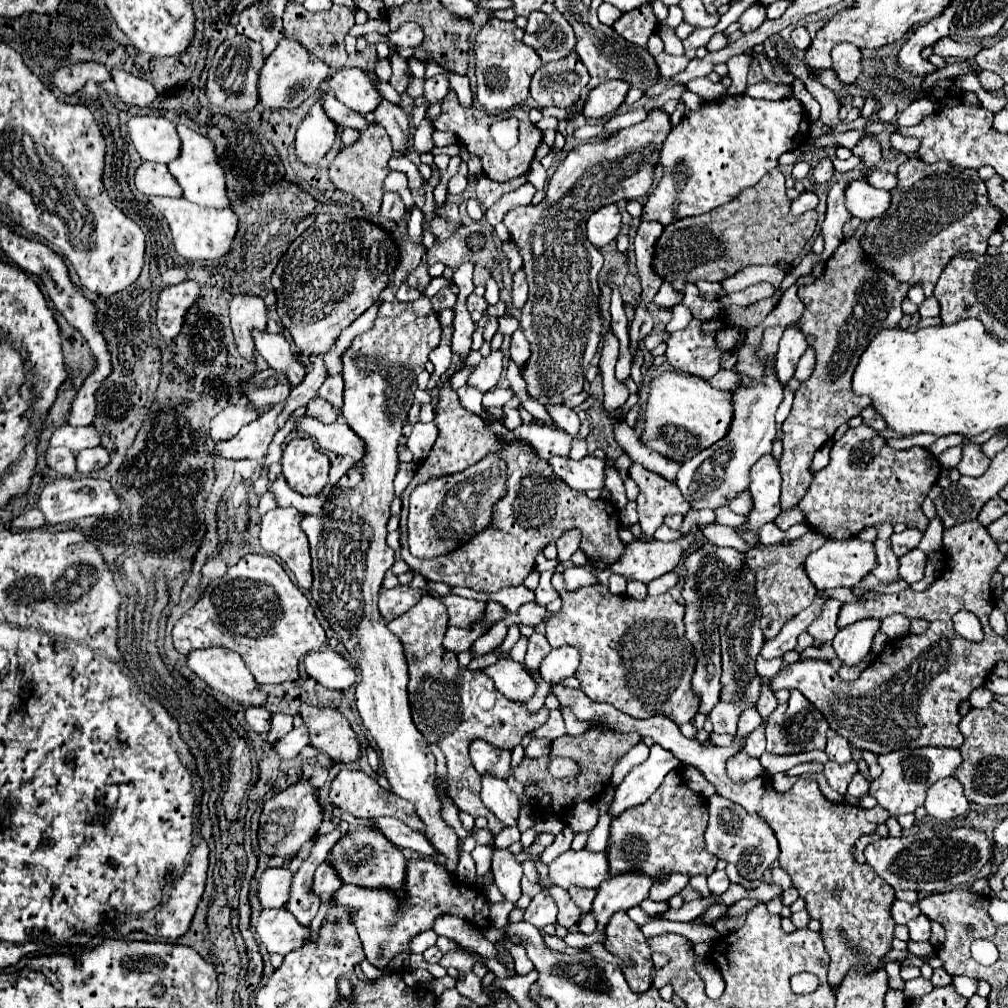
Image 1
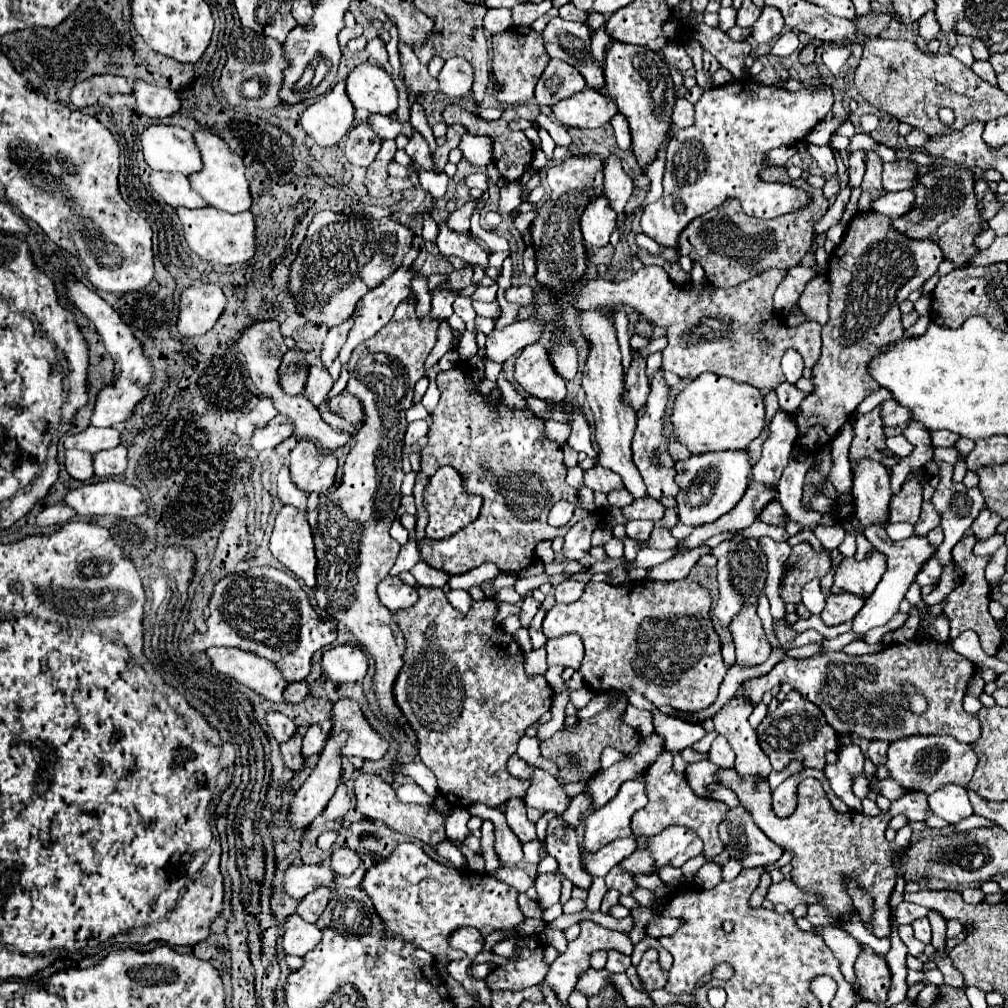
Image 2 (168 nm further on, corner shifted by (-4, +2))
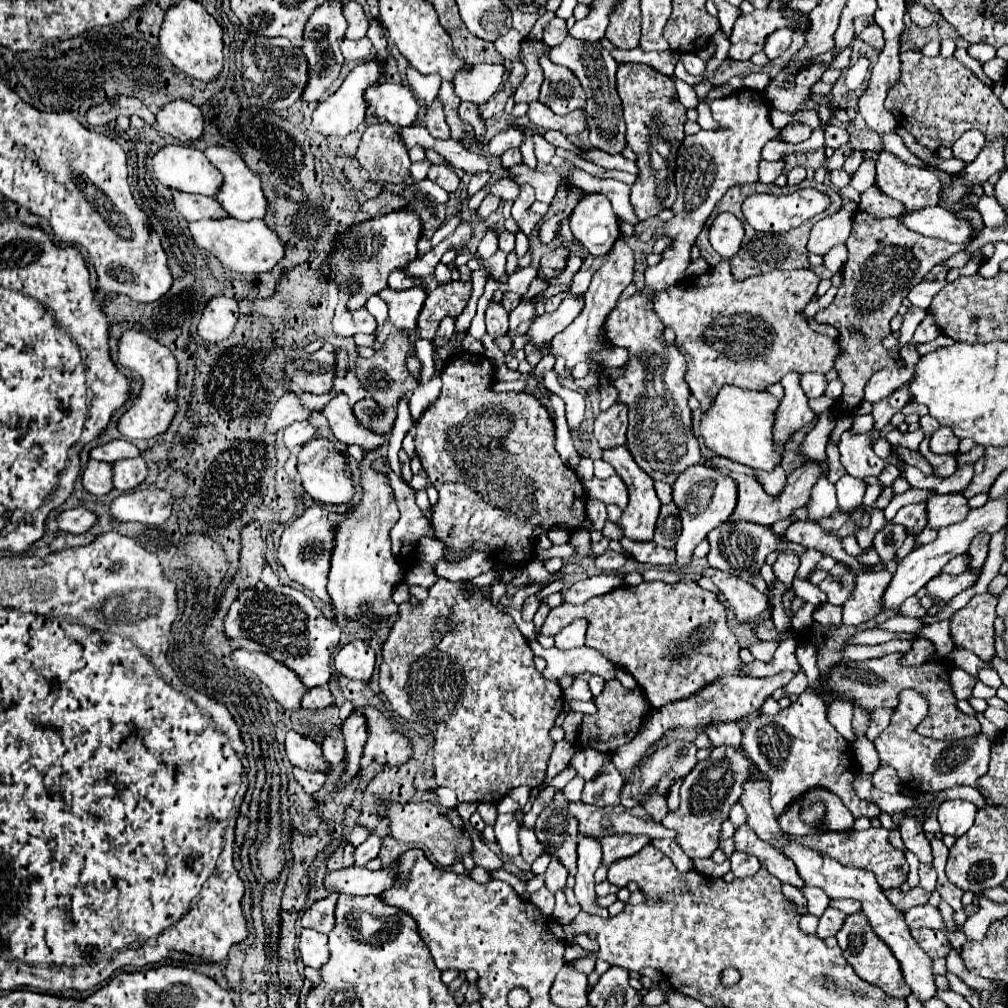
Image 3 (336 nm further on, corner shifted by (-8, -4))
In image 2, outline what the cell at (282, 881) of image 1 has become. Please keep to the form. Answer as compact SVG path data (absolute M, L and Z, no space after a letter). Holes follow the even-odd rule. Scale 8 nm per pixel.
M324 864L300 866L300 868L290 866L284 874L284 888L296 900L302 900L306 894L314 892L320 886L334 890L334 882L336 882L336 872L332 872L332 868Z

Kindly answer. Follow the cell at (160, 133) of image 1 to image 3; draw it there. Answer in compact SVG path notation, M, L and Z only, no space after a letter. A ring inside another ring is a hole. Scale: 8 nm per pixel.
M184 144L162 146L152 158L152 168L164 186L190 194L216 196L222 182L220 172L208 158L200 150Z

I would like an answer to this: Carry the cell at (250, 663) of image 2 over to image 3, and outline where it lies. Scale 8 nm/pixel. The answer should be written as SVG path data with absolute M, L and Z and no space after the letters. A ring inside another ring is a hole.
M234 650L230 658L238 668L252 672L262 684L266 684L282 708L300 708L300 698L308 688L304 688L300 678L296 678L296 674L292 674L292 670L284 664L268 658L268 654L254 654L246 650Z

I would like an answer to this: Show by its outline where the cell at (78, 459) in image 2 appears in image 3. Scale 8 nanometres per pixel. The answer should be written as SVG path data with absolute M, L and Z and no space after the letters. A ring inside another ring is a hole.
M90 458L82 472L82 486L96 496L108 494L112 490L112 466L108 462L98 462Z

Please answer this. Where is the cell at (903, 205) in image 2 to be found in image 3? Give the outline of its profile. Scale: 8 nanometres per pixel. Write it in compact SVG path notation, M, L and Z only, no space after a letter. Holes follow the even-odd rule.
M928 206L922 210L912 210L900 216L900 222L922 236L934 236L948 242L964 244L968 242L972 230L968 222L958 220L950 210L942 206Z

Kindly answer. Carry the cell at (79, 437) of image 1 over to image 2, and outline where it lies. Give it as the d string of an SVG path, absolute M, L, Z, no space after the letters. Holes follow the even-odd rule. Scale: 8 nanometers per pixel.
M88 426L84 432L74 434L74 436L66 436L64 438L64 446L66 448L78 448L90 454L108 450L108 448L116 448L120 446L122 438L120 432L114 428L96 428L96 426Z

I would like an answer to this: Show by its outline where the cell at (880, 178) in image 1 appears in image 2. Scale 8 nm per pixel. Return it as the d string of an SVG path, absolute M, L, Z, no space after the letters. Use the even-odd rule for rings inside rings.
M898 158L890 164L884 164L882 182L886 192L910 190L916 186L916 180L918 180L918 168L910 158Z

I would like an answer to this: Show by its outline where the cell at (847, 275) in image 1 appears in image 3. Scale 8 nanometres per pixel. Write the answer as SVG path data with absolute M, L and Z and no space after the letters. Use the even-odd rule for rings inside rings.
M970 202L956 208L956 218L962 218L972 226L972 236L966 244L950 244L940 238L926 238L908 230L896 218L878 220L862 210L854 214L852 232L846 240L848 262L842 266L840 272L842 284L832 304L816 314L818 322L832 324L840 334L840 354L834 360L834 370L838 372L838 380L844 384L844 392L832 408L834 418L852 414L864 402L864 386L872 378L872 374L882 368L906 368L902 356L898 356L902 364L890 358L890 350L884 348L882 340L892 334L890 320L898 314L898 308L902 306L902 300L908 296L910 288L920 284L936 264L948 260L952 254L972 244L984 228L982 214Z

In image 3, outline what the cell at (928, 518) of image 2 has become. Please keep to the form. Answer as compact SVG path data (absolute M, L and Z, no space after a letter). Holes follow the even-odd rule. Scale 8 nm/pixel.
M934 494L926 504L928 528L944 528L956 524L968 514L968 500L962 494Z

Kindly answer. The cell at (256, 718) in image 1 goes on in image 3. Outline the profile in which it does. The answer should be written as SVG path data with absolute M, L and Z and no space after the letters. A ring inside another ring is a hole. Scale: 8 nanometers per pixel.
M296 730L286 734L286 754L294 766L302 766L304 770L326 770L328 766L322 758L320 744Z

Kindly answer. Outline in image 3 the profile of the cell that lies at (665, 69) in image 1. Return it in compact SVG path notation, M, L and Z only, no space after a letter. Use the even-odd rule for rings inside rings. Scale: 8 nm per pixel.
M686 54L682 61L686 70L692 75L700 75L706 69L706 63L697 55Z

